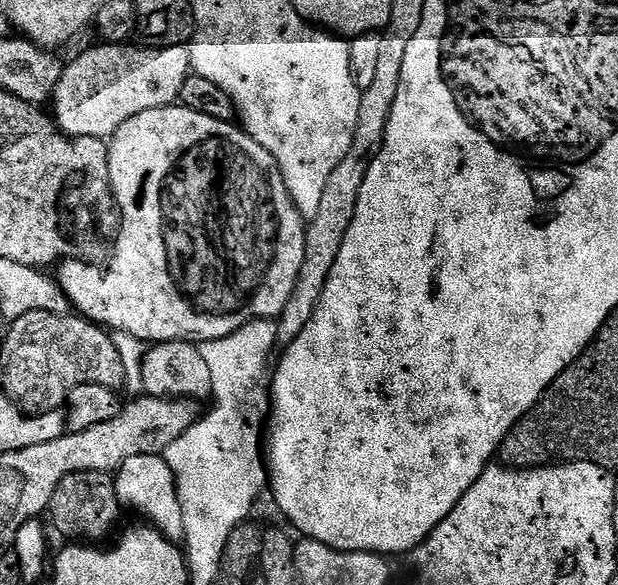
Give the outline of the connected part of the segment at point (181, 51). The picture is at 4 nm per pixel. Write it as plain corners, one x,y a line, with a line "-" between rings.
95,44
92,50
79,54
63,67
63,75
53,95
55,110
53,122
68,138
102,138
110,140
133,116
149,112
153,108
174,106
179,102
179,93
191,73
191,51
187,46
160,46
148,48
146,45
132,44

